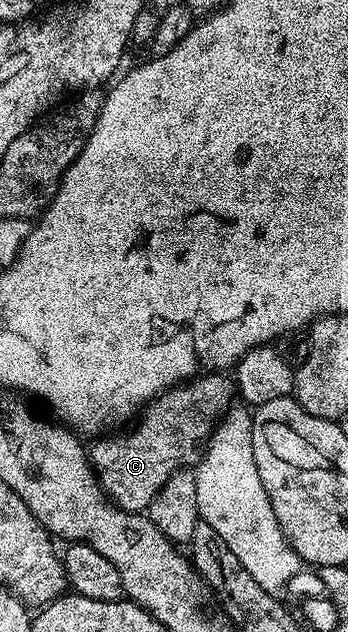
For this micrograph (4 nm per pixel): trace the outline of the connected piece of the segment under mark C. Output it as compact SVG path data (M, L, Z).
M204 373L175 387L143 408L136 431L125 439L100 437L90 447L90 462L109 499L124 511L147 512L154 497L176 471L192 469L204 457L204 450L216 424L233 406L237 394L233 376L228 373Z

